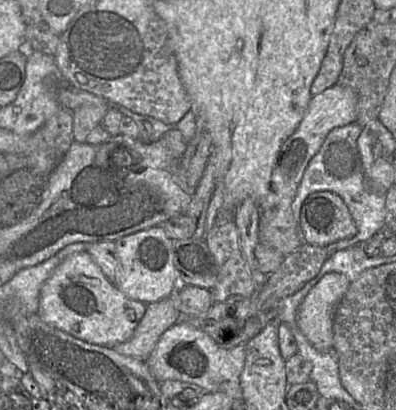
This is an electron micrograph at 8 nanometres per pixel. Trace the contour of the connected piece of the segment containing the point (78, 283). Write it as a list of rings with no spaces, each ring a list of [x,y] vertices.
[[[87,251],[72,254],[57,266],[43,284],[37,313],[47,324],[91,344],[115,346],[128,340],[147,310],[144,302],[128,298],[109,280]]]

